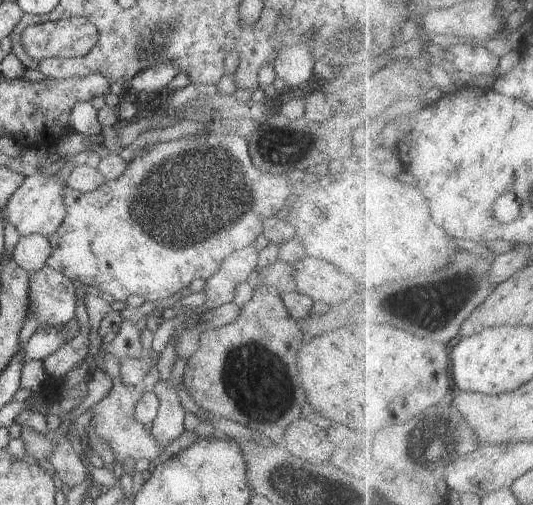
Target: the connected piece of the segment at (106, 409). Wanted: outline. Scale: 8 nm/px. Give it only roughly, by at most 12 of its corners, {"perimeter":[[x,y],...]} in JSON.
{"perimeter":[[115,382],[91,410],[92,445],[154,460],[164,449],[135,418],[140,388]]}

